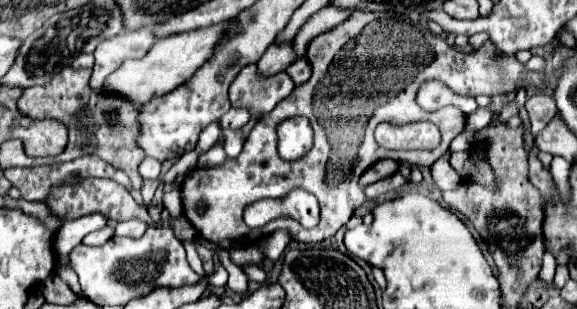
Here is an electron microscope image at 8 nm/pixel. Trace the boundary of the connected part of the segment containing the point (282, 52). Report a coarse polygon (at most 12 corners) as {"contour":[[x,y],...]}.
{"contour":[[291,42],[271,44],[257,62],[265,78],[295,62]]}

